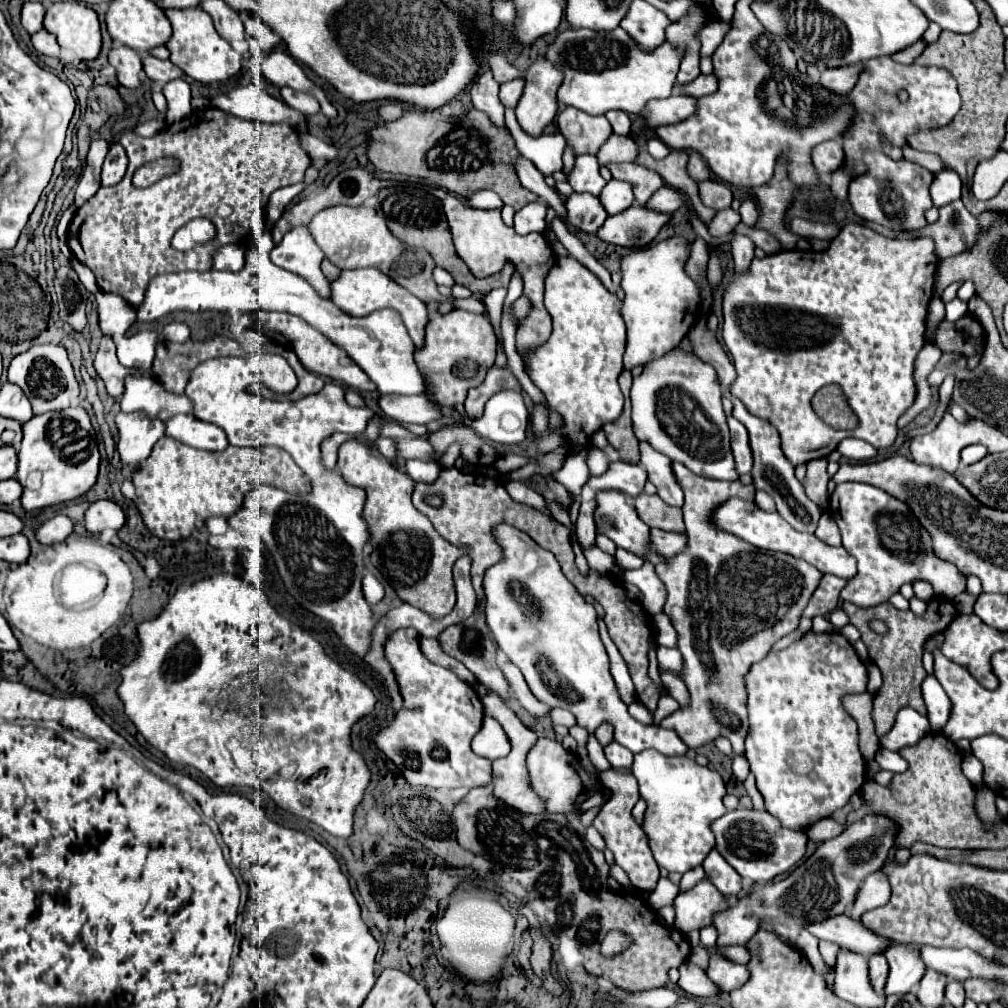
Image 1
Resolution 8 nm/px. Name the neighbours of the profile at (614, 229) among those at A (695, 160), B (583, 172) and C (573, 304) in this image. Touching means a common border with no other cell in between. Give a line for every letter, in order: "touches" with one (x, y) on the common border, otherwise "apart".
A: apart
B: apart
C: apart

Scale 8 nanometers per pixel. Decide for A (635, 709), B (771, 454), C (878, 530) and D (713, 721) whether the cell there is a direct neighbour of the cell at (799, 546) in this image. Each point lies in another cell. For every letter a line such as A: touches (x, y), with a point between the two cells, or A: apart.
A: apart
B: touches (791, 525)
C: touches (854, 559)
D: touches (755, 545)

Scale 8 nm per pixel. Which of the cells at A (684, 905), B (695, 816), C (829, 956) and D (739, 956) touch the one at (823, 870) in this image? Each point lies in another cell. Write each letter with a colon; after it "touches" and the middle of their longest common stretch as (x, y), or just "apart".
A: touches (717, 912)
B: apart
C: touches (822, 957)
D: touches (731, 945)

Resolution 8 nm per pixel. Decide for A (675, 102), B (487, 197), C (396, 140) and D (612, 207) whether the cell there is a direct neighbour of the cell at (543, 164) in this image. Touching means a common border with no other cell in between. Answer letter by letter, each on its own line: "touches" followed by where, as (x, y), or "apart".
A: apart
B: apart
C: touches (513, 140)
D: apart

